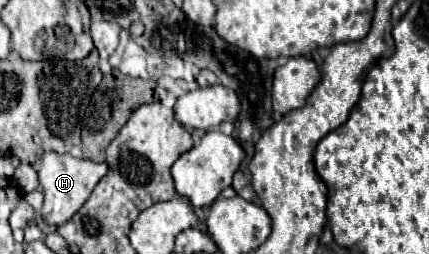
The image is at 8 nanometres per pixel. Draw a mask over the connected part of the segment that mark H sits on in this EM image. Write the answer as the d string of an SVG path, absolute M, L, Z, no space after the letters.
M80 128L80 145L76 143L68 153L60 154L48 151L42 155L42 165L38 171L38 181L40 189L44 193L44 207L42 207L42 217L46 219L48 225L62 225L66 223L90 197L98 181L108 173L106 163L96 163L88 161L82 157L82 142Z

